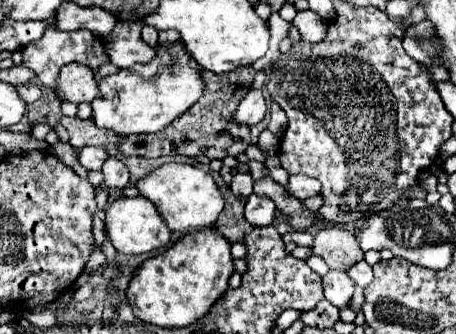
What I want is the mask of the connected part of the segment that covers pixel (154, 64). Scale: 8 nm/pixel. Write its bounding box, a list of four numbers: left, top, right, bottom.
[91,41,203,137]

